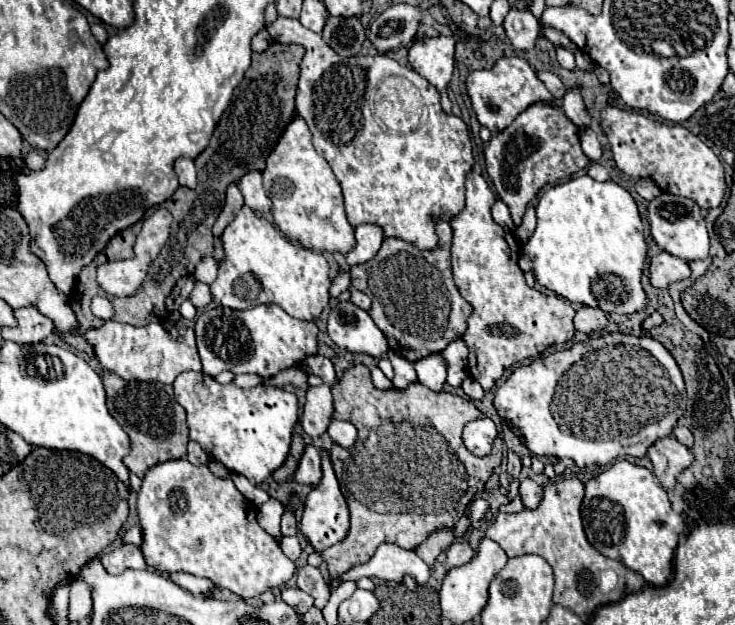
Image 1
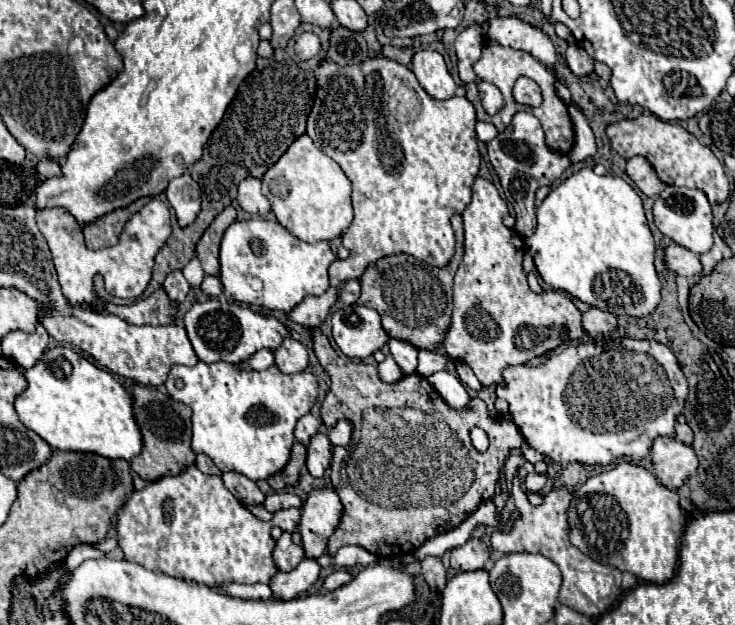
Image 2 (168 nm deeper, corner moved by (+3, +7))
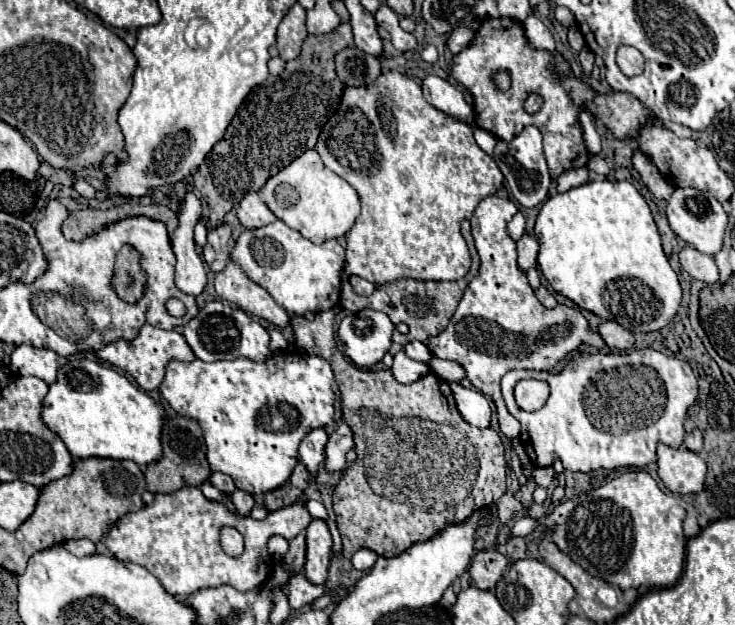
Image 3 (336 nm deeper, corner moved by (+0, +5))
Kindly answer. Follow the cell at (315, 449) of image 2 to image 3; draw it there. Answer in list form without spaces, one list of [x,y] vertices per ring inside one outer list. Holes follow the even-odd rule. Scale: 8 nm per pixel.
[[[343,422],[337,426],[337,430],[329,436],[329,442],[327,442],[327,448],[325,448],[325,454],[327,454],[327,460],[325,460],[325,468],[329,472],[335,472],[335,470],[343,470],[345,468],[345,456],[347,456],[347,450],[355,448],[355,442],[353,442],[353,434],[351,434],[351,428]]]

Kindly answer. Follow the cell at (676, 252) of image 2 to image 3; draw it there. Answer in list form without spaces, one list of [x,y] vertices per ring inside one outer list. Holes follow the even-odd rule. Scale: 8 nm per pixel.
[[[685,246],[679,254],[679,260],[681,260],[683,270],[689,272],[691,278],[707,282],[707,284],[715,284],[719,280],[719,270],[713,256],[703,254],[693,246]]]

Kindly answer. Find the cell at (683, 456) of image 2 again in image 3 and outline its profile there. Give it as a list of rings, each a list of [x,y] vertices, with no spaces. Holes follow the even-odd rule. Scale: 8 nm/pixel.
[[[661,444],[657,448],[657,458],[657,474],[667,490],[673,494],[697,494],[703,490],[707,464],[699,454],[683,446],[675,450]]]

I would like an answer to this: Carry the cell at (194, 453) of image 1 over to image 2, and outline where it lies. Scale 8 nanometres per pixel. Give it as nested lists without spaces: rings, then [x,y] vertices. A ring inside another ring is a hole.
[[[198,454],[196,456],[196,468],[202,470],[204,474],[216,474],[216,476],[220,476],[220,468],[206,454]]]

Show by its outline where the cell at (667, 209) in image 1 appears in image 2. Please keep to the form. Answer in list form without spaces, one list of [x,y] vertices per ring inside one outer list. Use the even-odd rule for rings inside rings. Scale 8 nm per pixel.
[[[666,186],[654,200],[652,206],[654,212],[654,224],[656,228],[676,244],[684,246],[686,250],[694,254],[704,254],[712,248],[712,210],[708,204],[708,198],[700,190],[690,188],[678,188],[678,186]]]

